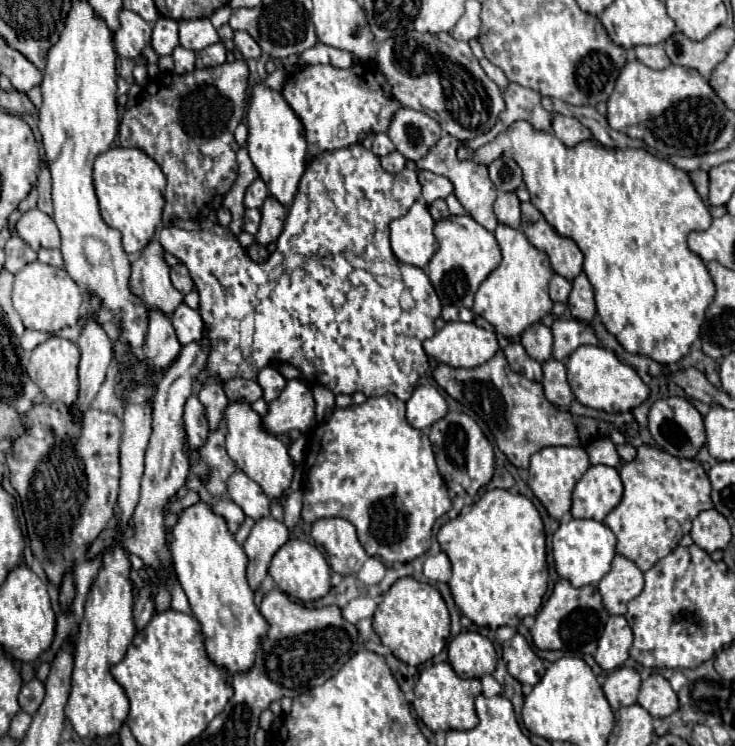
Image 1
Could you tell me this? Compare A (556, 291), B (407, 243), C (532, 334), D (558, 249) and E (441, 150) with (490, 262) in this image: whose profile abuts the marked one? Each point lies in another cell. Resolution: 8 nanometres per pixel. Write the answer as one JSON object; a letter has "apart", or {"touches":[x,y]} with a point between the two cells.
{"A":"apart","B":{"touches":[438,245]},"C":"apart","D":"apart","E":{"touches":[478,223]}}

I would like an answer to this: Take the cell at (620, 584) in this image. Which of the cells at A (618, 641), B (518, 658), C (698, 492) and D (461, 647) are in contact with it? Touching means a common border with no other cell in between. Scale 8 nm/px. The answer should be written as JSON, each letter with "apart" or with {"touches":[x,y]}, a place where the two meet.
{"A":{"touches":[617,614]},"B":"apart","C":{"touches":[630,560]},"D":"apart"}

